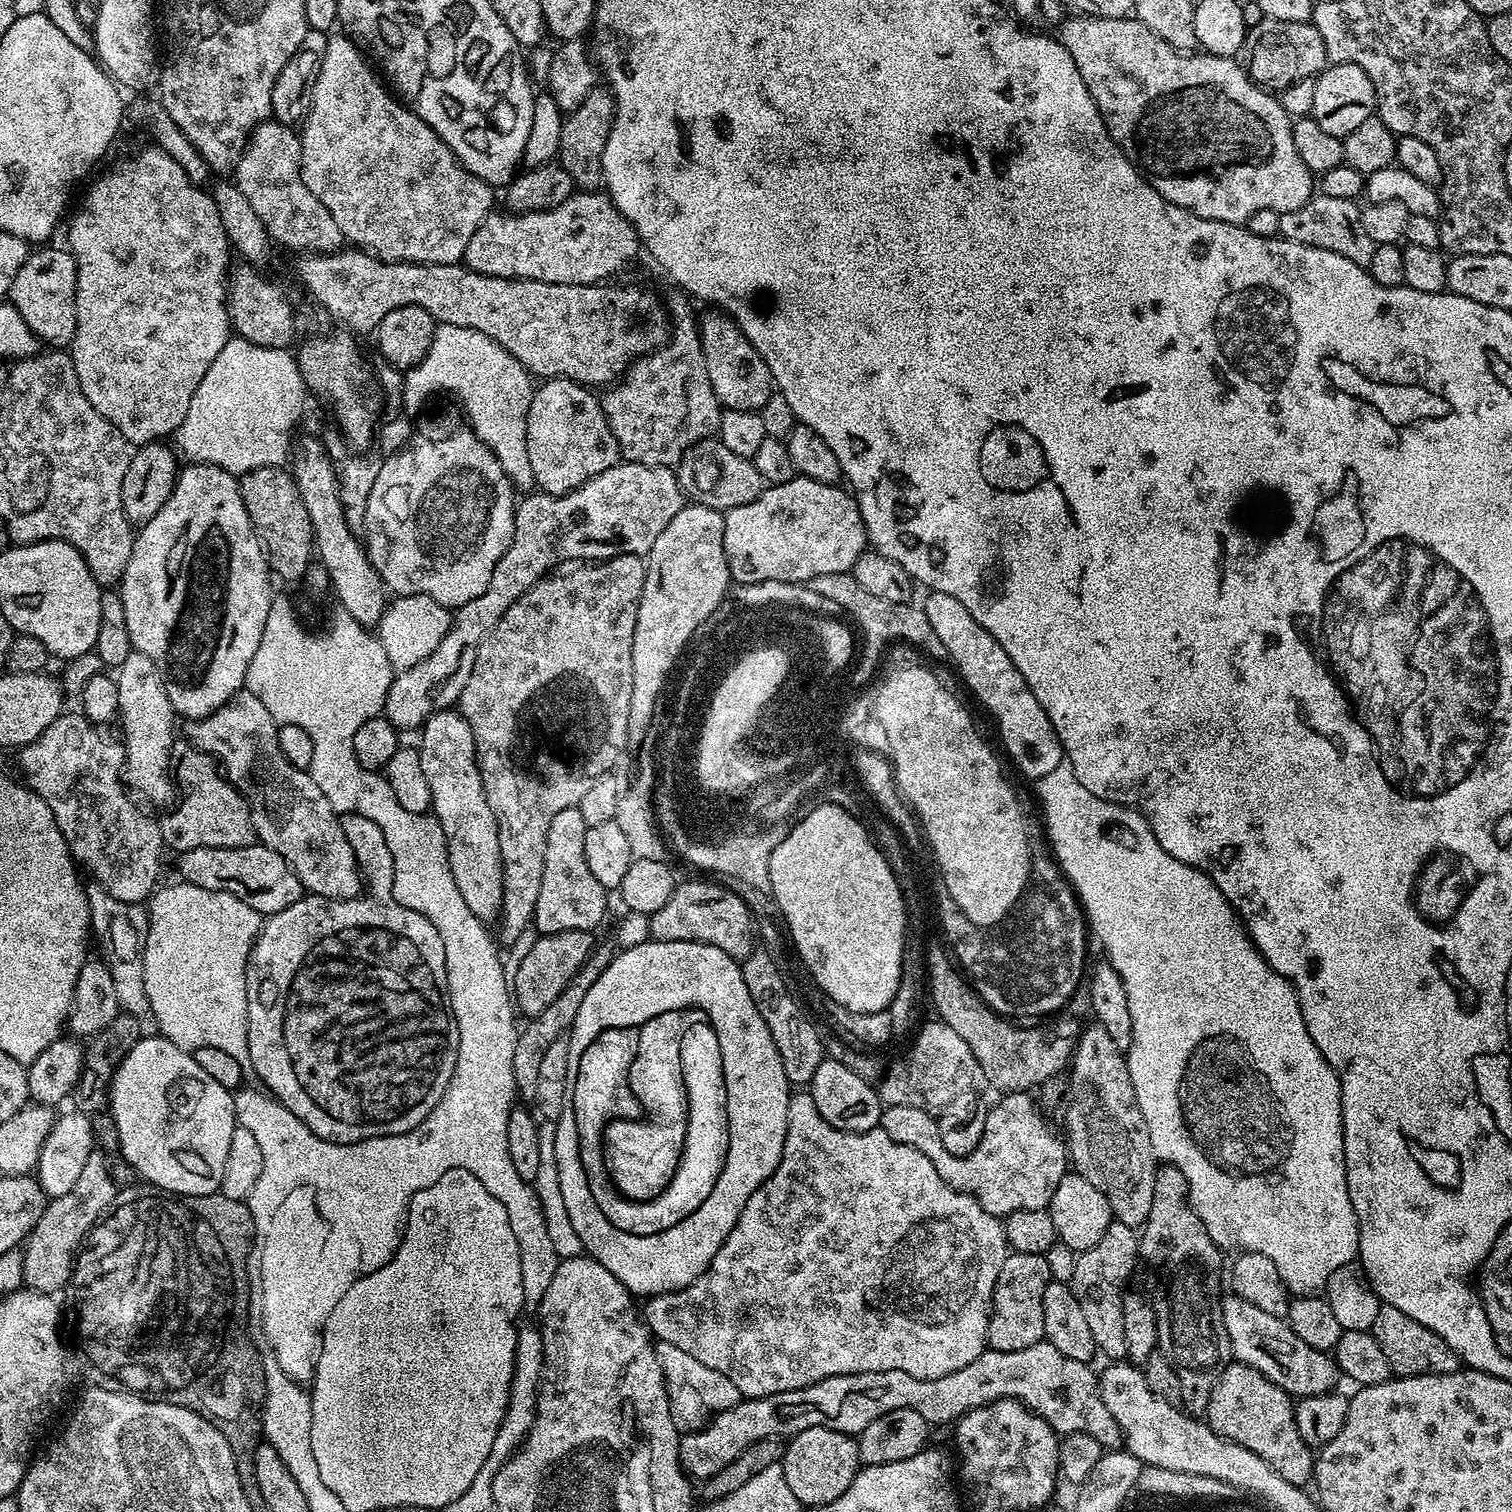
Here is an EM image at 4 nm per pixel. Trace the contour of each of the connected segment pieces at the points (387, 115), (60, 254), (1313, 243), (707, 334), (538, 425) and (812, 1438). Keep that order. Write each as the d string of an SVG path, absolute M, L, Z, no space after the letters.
M329 35L328 45L322 58L322 70L318 74L318 82L314 86L312 109L308 111L308 115L302 125L302 135L300 136L300 177L302 182L306 182L306 190L310 190L310 194L314 194L314 198L318 198L318 202L322 202L322 206L326 206L326 210L330 210L330 215L334 217L334 222L338 222L338 230L342 230L345 241L357 249L367 250L373 256L379 256L381 260L408 260L412 264L461 263L470 238L474 238L474 230L478 230L480 223L493 211L493 185L467 172L460 164L459 158L453 154L450 146L446 144L442 137L422 117L417 116L411 108L401 103L385 87L381 77L375 71L372 73L368 69L369 61L362 55L361 49L347 35L339 35Z
M61 248L33 251L18 274L14 274L12 289L7 294L32 332L48 346L71 345L76 329L76 259L71 251Z
M1316 194L1311 200L1298 206L1298 210L1280 213L1279 235L1285 240L1307 248L1342 254L1342 258L1350 258L1359 268L1366 270L1370 266L1370 258L1374 255L1377 244L1362 227L1360 209L1361 205L1355 199L1347 200Z
M708 310L704 317L699 317L698 323L704 341L706 372L721 409L761 413L774 393L770 366L766 366L762 354L754 350L746 334L742 334L731 316L724 315L723 311Z
M548 378L541 384L544 385L541 388L539 385L532 393L528 421L526 422L526 430L522 434L522 440L528 447L526 462L532 471L535 487L541 493L561 496L567 492L573 492L575 488L582 487L590 478L594 478L621 463L622 457L618 442L604 417L599 399L595 395L592 397L588 393L591 391L585 385L563 378Z
M829 1428L802 1430L797 1436L791 1437L783 1449L782 1463L784 1465L786 1483L790 1485L794 1498L798 1498L801 1506L808 1506L808 1504L809 1506L829 1504L830 1502L834 1502L834 1498L842 1498L842 1494L846 1494L850 1482L854 1482L856 1473L862 1467L860 1463L860 1451L856 1445L856 1440L851 1436L847 1436L845 1432L830 1430Z

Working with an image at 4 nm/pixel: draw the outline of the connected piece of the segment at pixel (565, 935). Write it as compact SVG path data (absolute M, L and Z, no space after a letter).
M566 930L549 936L540 934L535 938L537 940L529 946L528 953L516 968L516 980L514 976L514 1004L528 1018L542 1014L542 1010L562 994L563 988L574 978L594 947L593 933L582 930Z

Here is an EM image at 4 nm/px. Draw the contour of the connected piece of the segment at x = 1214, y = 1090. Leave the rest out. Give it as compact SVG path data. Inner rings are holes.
M1061 762L1058 766L1054 766L1054 770L1050 770L1050 774L1043 776L1038 782L1040 788L1040 804L1044 807L1044 824L1048 827L1046 831L1046 840L1050 845L1051 851L1054 853L1054 859L1060 865L1067 881L1072 885L1079 903L1082 905L1083 915L1086 917L1087 923L1096 931L1098 939L1104 943L1104 948L1108 951L1106 956L1107 963L1112 965L1114 970L1118 970L1118 974L1122 978L1122 982L1126 986L1126 998L1130 1002L1130 1018L1132 1019L1132 1045L1126 1054L1128 1069L1130 1070L1130 1082L1134 1082L1134 1094L1138 1106L1142 1110L1142 1118L1146 1118L1146 1126L1150 1130L1150 1142L1154 1149L1155 1155L1161 1161L1174 1165L1178 1170L1182 1170L1182 1174L1188 1183L1188 1200L1192 1203L1192 1208L1198 1214L1198 1218L1210 1230L1216 1230L1220 1220L1225 1220L1228 1223L1228 1228L1232 1232L1236 1232L1238 1239L1244 1243L1243 1247L1249 1252L1261 1252L1266 1258L1270 1258L1270 1262L1274 1262L1274 1266L1278 1270L1280 1280L1287 1286L1289 1293L1299 1294L1302 1296L1310 1296L1319 1293L1321 1290L1328 1287L1328 1280L1339 1267L1344 1267L1347 1264L1353 1263L1357 1259L1360 1251L1360 1223L1356 1221L1354 1214L1354 1206L1350 1202L1350 1194L1346 1186L1346 1162L1344 1161L1344 1131L1342 1130L1342 1098L1340 1097L1340 1074L1335 1072L1328 1065L1326 1058L1318 1050L1318 1046L1314 1042L1314 1038L1310 1038L1310 1034L1306 1030L1306 1022L1302 1018L1302 1010L1300 1003L1296 997L1296 989L1292 987L1292 981L1287 980L1285 976L1278 975L1264 960L1263 954L1256 949L1251 936L1248 935L1247 927L1242 923L1241 917L1238 915L1232 903L1224 897L1222 890L1218 890L1218 886L1214 883L1205 872L1198 871L1194 866L1190 866L1186 862L1178 862L1178 858L1174 858L1170 854L1166 854L1166 850L1162 850L1162 846L1158 842L1158 838L1154 838L1154 834L1150 830L1148 823L1144 821L1144 817L1134 808L1129 808L1122 804L1115 804L1109 800L1098 798L1098 794L1090 794L1090 790L1086 790L1086 786L1082 786L1082 782L1078 782L1078 778L1074 774L1072 765L1067 762Z

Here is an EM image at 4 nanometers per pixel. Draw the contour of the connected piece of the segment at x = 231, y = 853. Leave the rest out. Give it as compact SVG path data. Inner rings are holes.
M253 842L244 848L207 848L198 846L194 850L179 853L179 879L211 892L234 894L246 906L250 906L261 917L267 918L275 912L286 910L306 894L304 883L298 874L282 858L280 852L270 850L264 844Z

